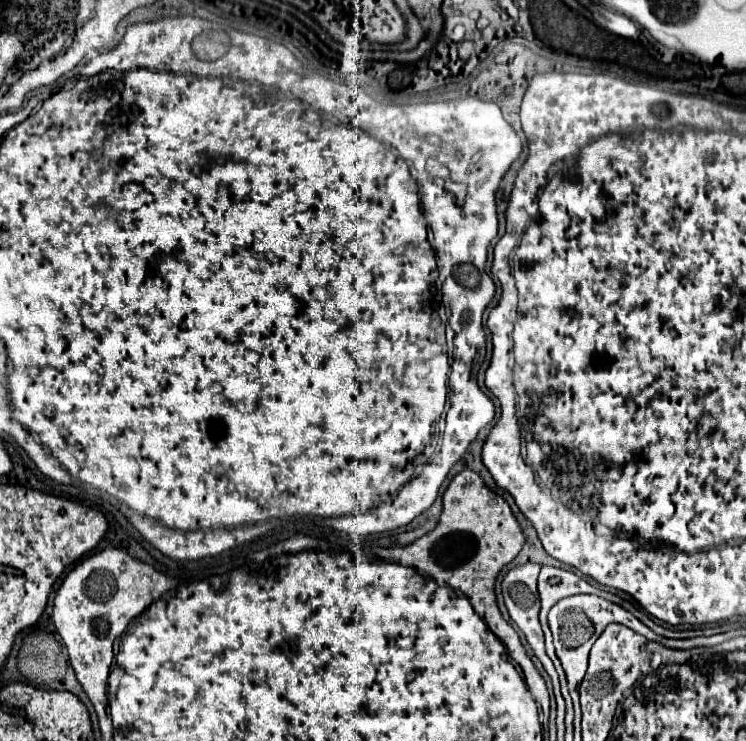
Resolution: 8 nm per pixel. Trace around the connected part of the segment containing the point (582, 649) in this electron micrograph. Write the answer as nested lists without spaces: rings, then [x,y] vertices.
[[[573,595],[573,597],[563,597],[557,605],[551,607],[549,615],[549,627],[551,627],[551,633],[553,633],[553,645],[555,645],[555,653],[565,669],[565,675],[567,675],[567,683],[569,683],[569,691],[571,695],[577,693],[579,689],[579,683],[583,681],[583,675],[587,671],[587,657],[589,657],[589,649],[591,645],[597,641],[597,637],[603,633],[603,629],[609,625],[609,623],[621,623],[629,629],[633,629],[635,633],[647,637],[649,641],[657,641],[665,647],[673,647],[673,649],[689,649],[689,647],[697,647],[697,645],[705,645],[709,647],[709,637],[695,637],[695,639],[665,639],[665,637],[659,637],[657,633],[653,633],[649,627],[645,627],[637,617],[633,617],[629,611],[625,611],[623,607],[607,601],[607,599],[601,599],[597,595]]]

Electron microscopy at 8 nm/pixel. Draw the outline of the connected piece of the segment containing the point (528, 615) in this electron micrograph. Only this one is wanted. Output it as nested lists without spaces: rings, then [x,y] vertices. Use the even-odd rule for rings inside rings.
[[[525,563],[525,565],[517,565],[513,569],[507,571],[507,575],[503,577],[503,583],[501,583],[501,589],[503,589],[503,599],[505,599],[505,607],[509,611],[509,617],[517,623],[517,627],[525,633],[527,637],[527,643],[531,645],[535,657],[543,663],[545,671],[549,675],[557,675],[551,659],[547,657],[545,653],[545,643],[543,643],[543,631],[541,631],[541,625],[539,625],[539,593],[537,593],[537,575],[539,575],[539,569],[541,565],[539,563]]]

